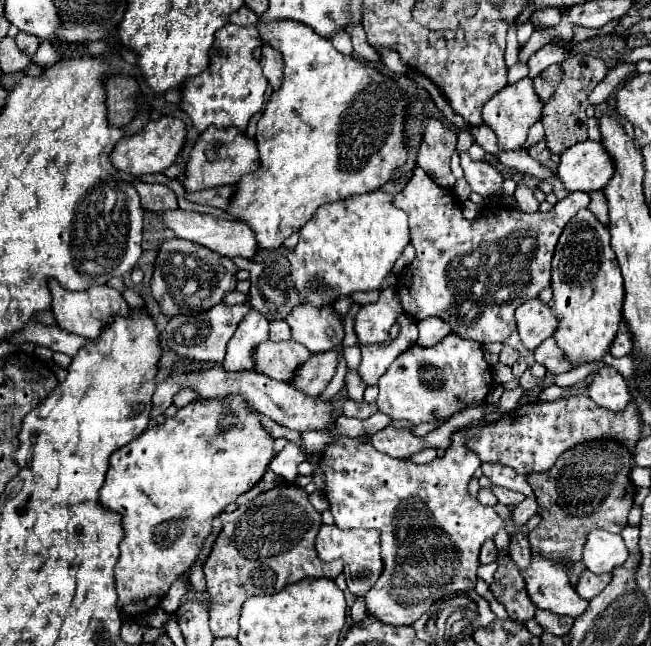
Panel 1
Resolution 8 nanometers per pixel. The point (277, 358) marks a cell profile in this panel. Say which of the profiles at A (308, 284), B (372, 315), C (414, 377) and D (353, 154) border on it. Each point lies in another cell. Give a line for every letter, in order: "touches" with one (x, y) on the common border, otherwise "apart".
A: apart
B: apart
C: apart
D: apart

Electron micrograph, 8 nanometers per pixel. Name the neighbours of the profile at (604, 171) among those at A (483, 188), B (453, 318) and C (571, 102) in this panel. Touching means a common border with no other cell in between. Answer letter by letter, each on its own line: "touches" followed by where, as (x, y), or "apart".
A: apart
B: touches (579, 191)
C: touches (573, 145)

